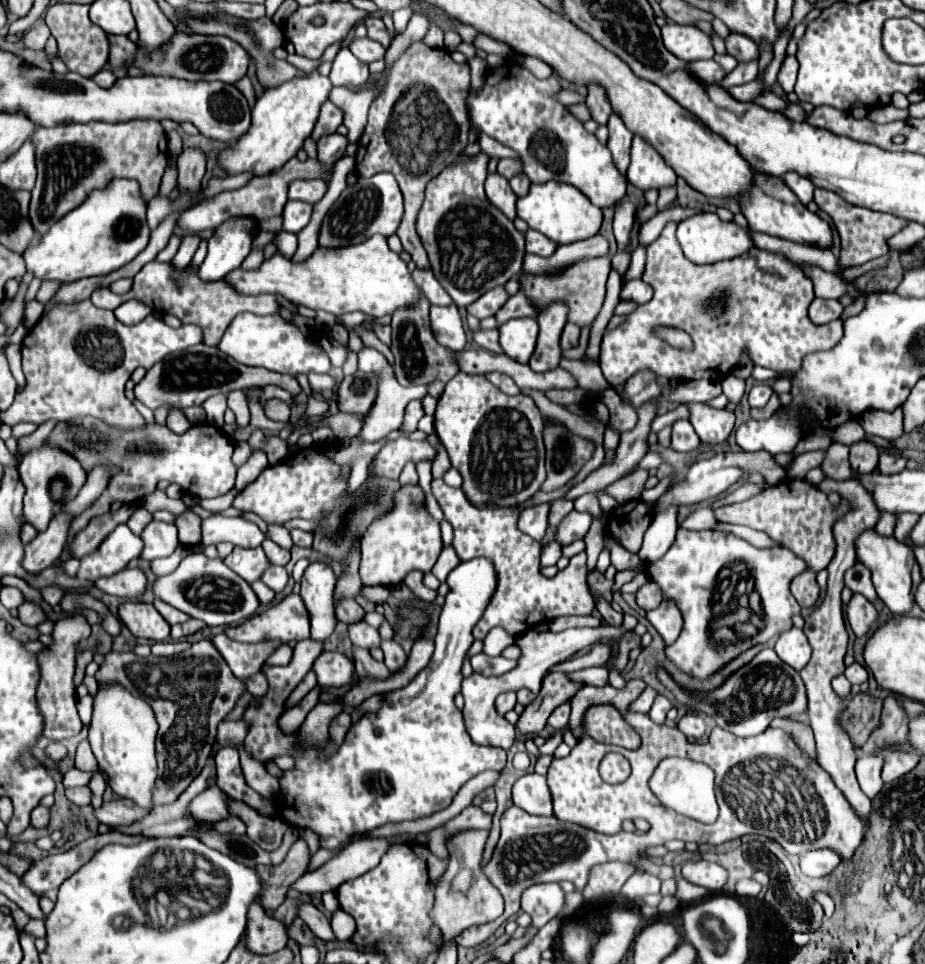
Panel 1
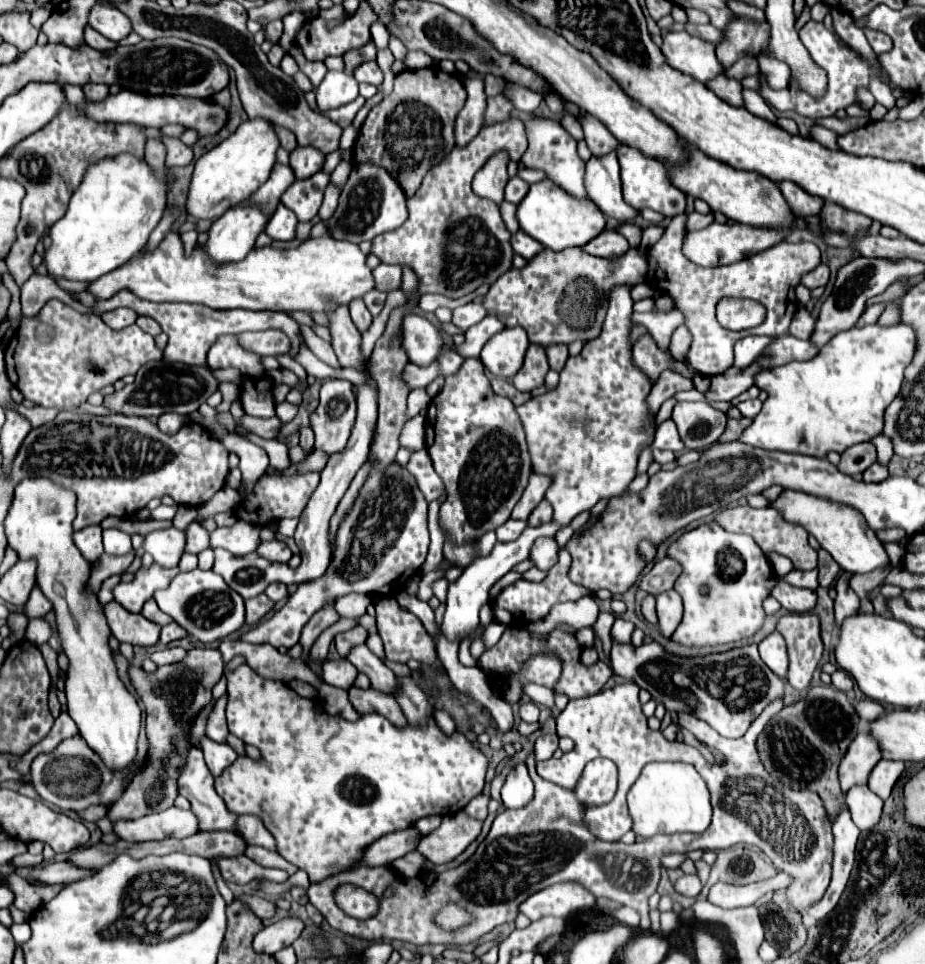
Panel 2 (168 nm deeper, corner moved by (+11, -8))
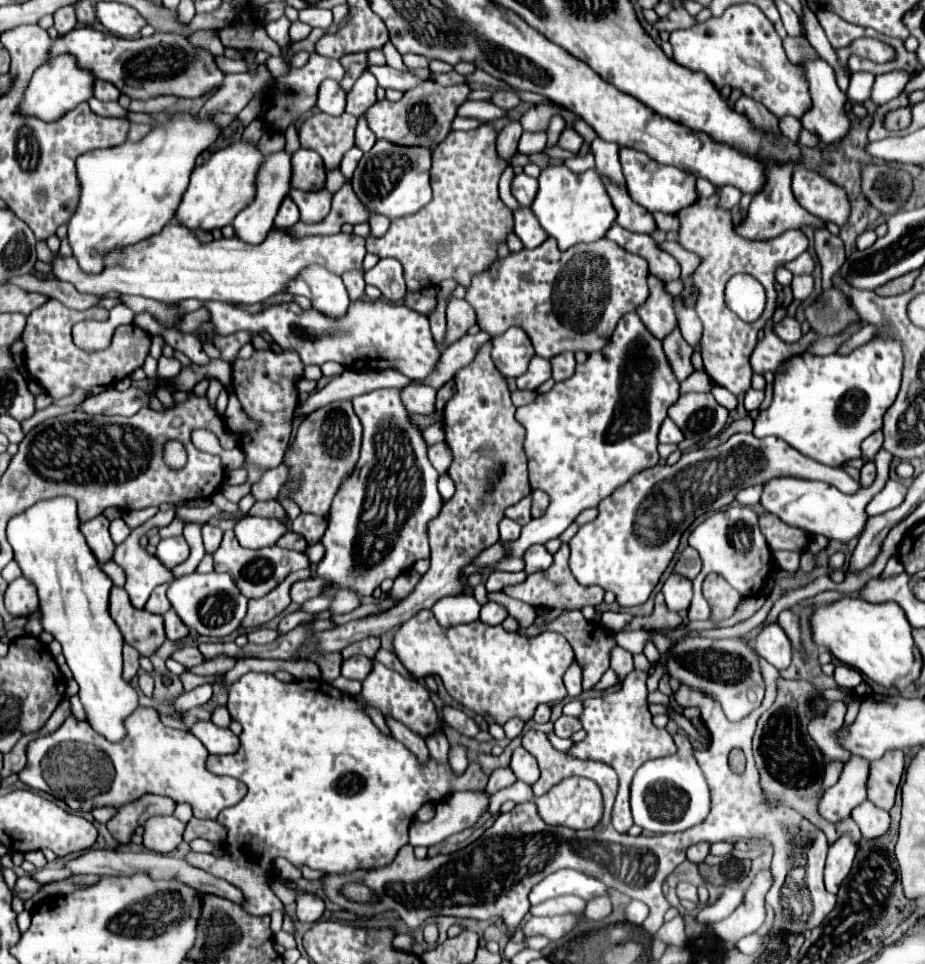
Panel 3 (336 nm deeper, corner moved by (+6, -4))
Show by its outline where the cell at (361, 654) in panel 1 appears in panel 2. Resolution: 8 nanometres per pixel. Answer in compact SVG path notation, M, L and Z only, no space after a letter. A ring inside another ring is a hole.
M349 689L349 701L351 705L359 711L359 713L381 713L385 719L393 721L393 725L397 727L405 727L407 719L401 713L401 707L397 705L397 701L391 695L379 693L375 689Z

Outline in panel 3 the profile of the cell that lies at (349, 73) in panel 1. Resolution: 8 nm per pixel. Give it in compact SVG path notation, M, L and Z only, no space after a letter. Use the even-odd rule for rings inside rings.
M326 79L318 91L316 107L328 115L342 115L346 107L346 91L340 87L340 81Z

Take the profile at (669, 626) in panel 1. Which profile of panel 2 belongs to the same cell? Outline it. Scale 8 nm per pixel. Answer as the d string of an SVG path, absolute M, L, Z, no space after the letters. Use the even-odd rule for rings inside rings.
M675 589L657 595L657 615L659 615L659 631L665 637L671 637L683 617L683 601Z

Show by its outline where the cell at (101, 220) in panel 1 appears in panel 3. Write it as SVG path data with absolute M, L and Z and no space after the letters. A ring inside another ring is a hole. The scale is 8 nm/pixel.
M170 113L168 119L152 129L142 141L108 149L94 149L76 159L76 171L80 181L80 199L78 207L68 223L68 243L72 247L72 255L76 257L80 269L86 273L102 273L106 267L106 255L116 249L124 249L136 245L156 233L174 217L178 203L188 187L190 173L194 169L196 157L216 141L220 129L212 125L212 115L206 121L198 121L194 115Z

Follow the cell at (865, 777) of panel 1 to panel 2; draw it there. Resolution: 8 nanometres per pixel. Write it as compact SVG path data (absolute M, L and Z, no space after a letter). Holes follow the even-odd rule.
M865 785L851 787L845 799L851 819L861 831L869 831L879 823L883 801L877 795L873 795Z

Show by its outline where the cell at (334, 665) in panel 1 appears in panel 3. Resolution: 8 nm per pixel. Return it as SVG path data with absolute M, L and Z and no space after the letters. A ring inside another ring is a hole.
M354 655L350 659L342 661L342 677L346 679L356 679L356 681L364 681L370 673L370 659L362 657L362 655Z

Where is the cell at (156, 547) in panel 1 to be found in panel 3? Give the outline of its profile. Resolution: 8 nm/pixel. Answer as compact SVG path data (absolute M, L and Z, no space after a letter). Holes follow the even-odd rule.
M176 535L176 537L168 537L162 539L158 543L158 551L156 557L166 565L166 567L176 567L180 563L184 563L190 555L190 547L184 539L184 535Z

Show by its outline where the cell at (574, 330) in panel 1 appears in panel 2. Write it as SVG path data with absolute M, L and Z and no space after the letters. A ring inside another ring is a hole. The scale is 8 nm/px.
M551 345L551 347L545 349L545 353L547 353L547 359L549 359L551 369L555 369L555 371L563 371L565 361L567 361L567 357L569 357L569 353L567 353L567 345Z

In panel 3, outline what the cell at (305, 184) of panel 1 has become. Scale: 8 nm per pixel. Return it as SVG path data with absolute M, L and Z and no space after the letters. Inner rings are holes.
M292 187L288 195L298 205L300 219L306 221L306 223L322 221L328 215L328 211L330 211L332 193L326 187L318 189L318 191L300 191L300 189Z

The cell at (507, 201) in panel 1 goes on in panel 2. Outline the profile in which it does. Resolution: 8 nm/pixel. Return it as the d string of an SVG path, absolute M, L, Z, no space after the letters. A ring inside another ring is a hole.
M505 151L495 153L475 175L473 191L479 197L487 197L495 203L501 203L503 201L503 189L509 181L507 163L509 163L509 153L505 153Z

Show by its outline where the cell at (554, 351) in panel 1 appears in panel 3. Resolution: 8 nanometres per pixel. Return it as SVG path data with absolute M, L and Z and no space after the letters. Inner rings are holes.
M534 355L530 359L530 365L528 365L528 371L524 375L520 375L516 379L518 383L518 389L530 389L530 391L536 391L544 381L548 381L552 377L552 369L550 369L550 361L544 359L544 357L538 357Z

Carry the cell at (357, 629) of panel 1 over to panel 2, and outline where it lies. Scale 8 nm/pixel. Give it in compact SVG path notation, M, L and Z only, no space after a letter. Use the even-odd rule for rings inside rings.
M359 645L353 647L351 653L347 655L347 659L369 677L371 681L371 689L381 689L381 693L389 693L393 695L393 689L397 689L397 677L395 673L377 657L373 655L367 645Z

